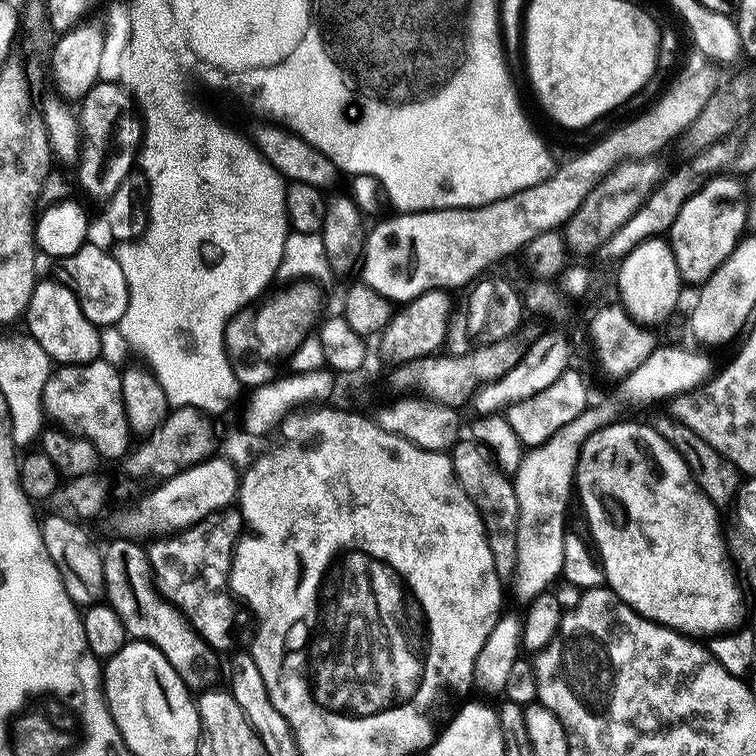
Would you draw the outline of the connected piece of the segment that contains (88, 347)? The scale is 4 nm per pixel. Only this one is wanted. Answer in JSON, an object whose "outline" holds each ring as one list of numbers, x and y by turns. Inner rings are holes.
{"outline":[[37,279,26,313,27,335,42,346,52,362,60,366,88,364,92,360,101,359,101,329,91,324,86,314,82,314,82,306,76,295,68,289,67,284,56,280]]}

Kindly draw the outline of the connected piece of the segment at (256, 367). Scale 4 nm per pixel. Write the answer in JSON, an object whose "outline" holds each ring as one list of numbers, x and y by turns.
{"outline":[[311,281,293,283,262,305,257,312,241,310,232,317,224,332,224,345,235,378,243,387,255,388,275,379,279,360,292,355,317,323,319,290]]}

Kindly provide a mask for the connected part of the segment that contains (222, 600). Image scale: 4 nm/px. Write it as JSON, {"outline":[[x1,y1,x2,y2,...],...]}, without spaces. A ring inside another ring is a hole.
{"outline":[[239,511,212,512,189,528,167,538,153,539,156,541,146,548,157,592,175,605,193,631,217,653,226,651,232,644,232,623,236,620,237,605,228,586,228,575,236,543,244,531,244,518]]}

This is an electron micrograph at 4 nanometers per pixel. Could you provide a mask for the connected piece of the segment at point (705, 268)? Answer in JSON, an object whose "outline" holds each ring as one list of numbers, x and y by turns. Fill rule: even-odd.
{"outline":[[716,174,705,180,703,186,682,206,682,210,678,210,678,218,674,218,670,243,685,285,699,286,709,280,745,235,748,204,744,201,744,184,735,178,740,179,732,174]]}

